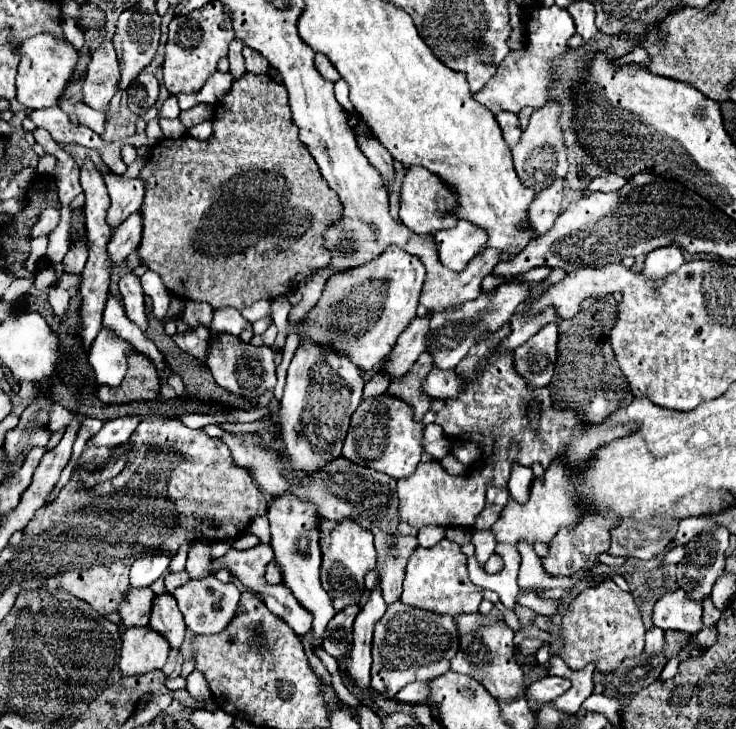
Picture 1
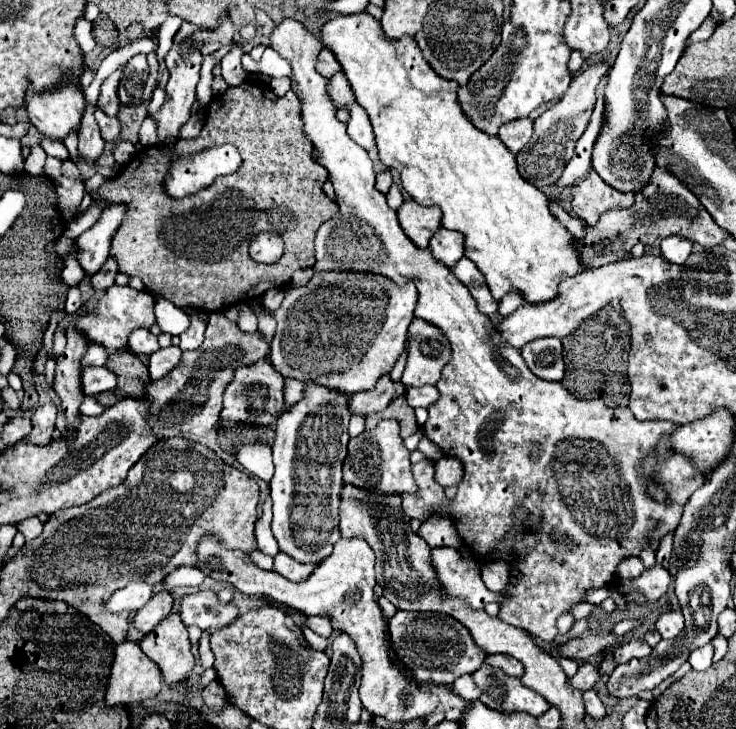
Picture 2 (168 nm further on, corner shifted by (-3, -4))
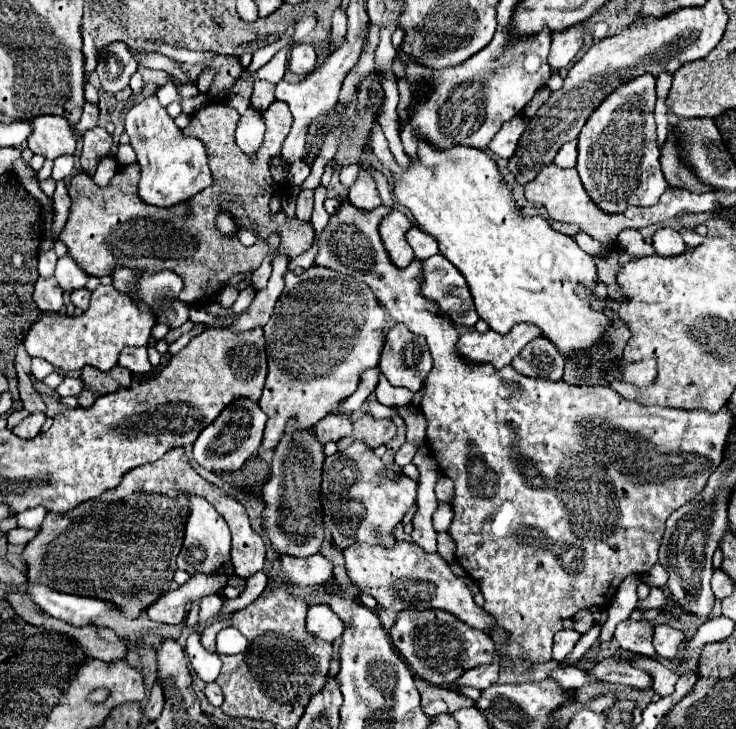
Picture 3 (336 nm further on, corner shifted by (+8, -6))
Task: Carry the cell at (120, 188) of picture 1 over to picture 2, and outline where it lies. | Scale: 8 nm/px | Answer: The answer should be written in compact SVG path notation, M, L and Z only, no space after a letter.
M127 204L107 206L101 212L99 220L77 238L81 250L79 264L85 268L89 276L95 274L95 270L99 270L99 266L103 266L103 262L109 258L113 236L117 234L125 214L127 214Z

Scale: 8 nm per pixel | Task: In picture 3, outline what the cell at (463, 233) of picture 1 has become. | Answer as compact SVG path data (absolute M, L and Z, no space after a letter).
M412 226L412 228L406 232L406 240L408 240L408 244L412 246L414 256L416 256L418 260L426 260L428 256L438 254L438 244L436 244L436 240L434 240L432 236L424 234L418 226Z

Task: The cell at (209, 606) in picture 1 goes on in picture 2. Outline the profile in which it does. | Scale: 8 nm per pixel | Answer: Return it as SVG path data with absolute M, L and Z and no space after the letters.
M199 590L181 598L179 614L185 626L199 626L213 632L231 626L239 616L239 608L233 602L221 602L215 590Z

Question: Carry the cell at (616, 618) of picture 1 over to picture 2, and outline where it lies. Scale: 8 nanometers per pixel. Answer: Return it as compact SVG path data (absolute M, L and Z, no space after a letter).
M629 634L629 636L615 648L613 658L615 658L615 664L625 664L625 662L629 662L631 658L645 658L645 656L649 656L649 654L651 654L651 646L649 646L645 640L635 638L635 636Z

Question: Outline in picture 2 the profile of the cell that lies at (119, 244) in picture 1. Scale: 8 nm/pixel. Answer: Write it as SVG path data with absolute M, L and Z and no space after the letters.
M109 256L107 262L101 266L101 270L91 276L91 284L93 284L95 290L107 290L109 286L115 284L117 274L119 274L117 260L115 260L115 256Z

